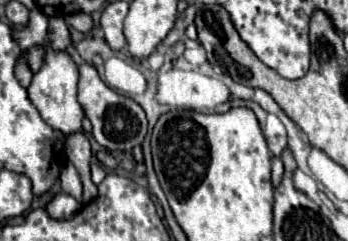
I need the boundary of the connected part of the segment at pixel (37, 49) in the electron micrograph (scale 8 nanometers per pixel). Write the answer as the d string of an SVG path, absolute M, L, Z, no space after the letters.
M33 46L29 52L27 52L27 60L29 60L29 66L33 70L37 70L37 66L43 66L43 48L41 46Z

